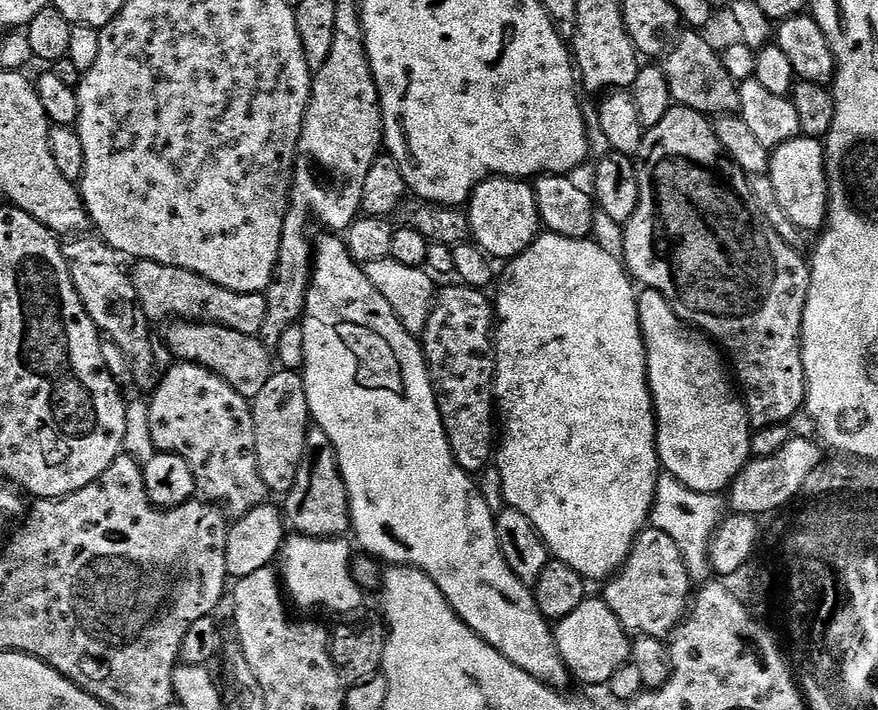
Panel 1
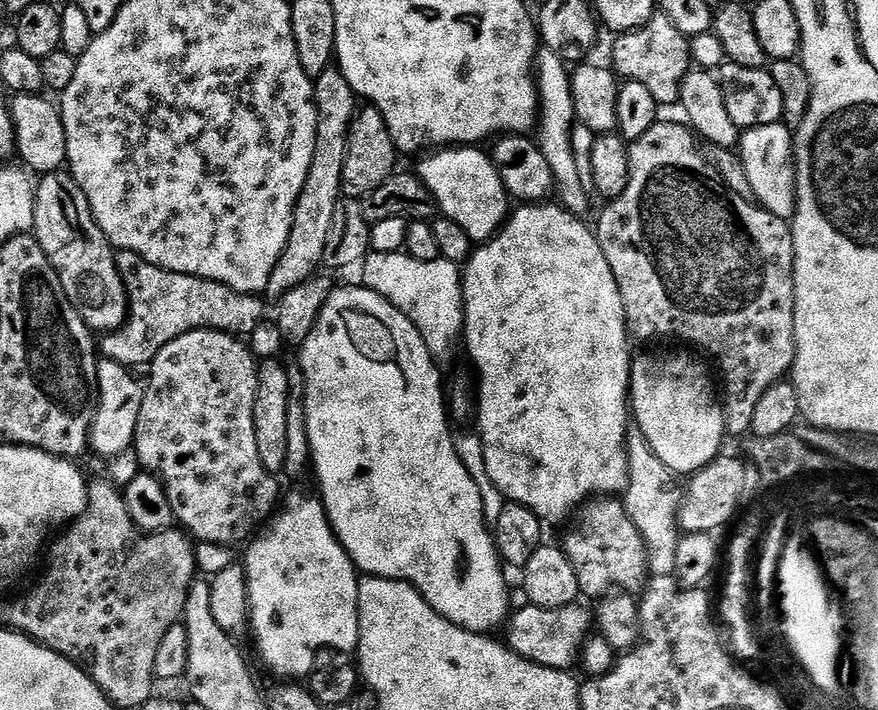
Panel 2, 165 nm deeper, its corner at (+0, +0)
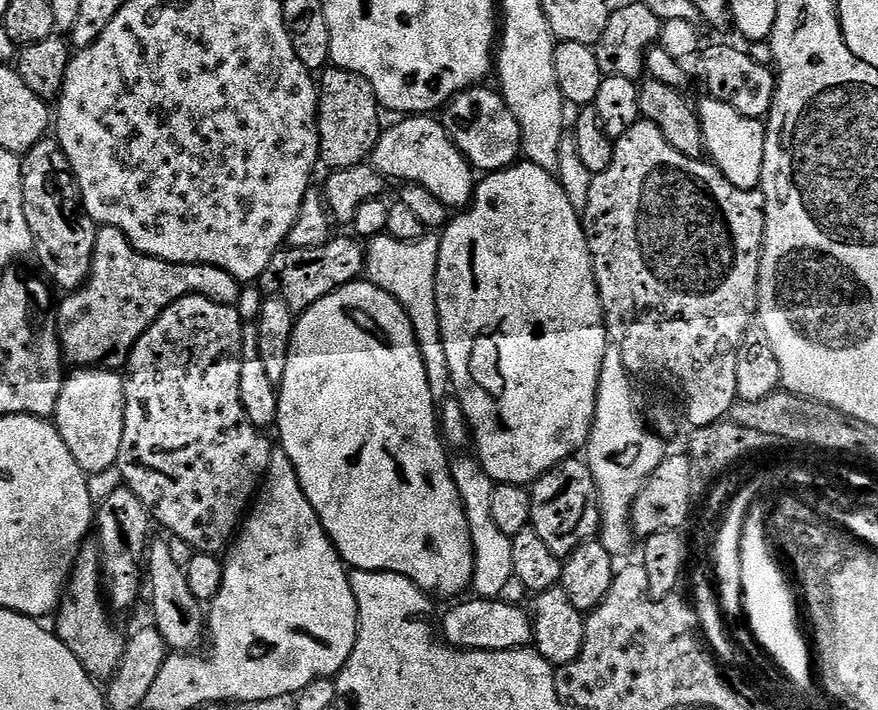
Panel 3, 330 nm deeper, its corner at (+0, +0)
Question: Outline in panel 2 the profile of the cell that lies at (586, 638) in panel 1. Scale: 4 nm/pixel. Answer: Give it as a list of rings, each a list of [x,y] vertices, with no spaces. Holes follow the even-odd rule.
[[[579,603],[568,604],[565,608],[537,608],[527,606],[511,613],[507,621],[507,647],[511,648],[522,658],[546,668],[571,669],[581,655],[584,643],[590,636],[590,612],[580,608]],[[516,612],[516,613],[515,613]],[[512,620],[512,621],[511,621]]]

